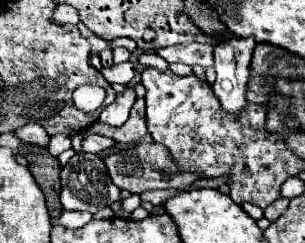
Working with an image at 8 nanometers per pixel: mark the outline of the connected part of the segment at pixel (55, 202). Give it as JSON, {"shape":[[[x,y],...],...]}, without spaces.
{"shape":[[[22,144],[18,148],[18,154],[24,156],[30,162],[30,172],[36,178],[38,186],[42,188],[44,196],[46,196],[46,204],[48,204],[48,212],[52,218],[56,218],[62,208],[60,208],[60,162],[58,158],[50,156],[50,152],[46,148],[40,146],[32,146],[32,144]]]}

